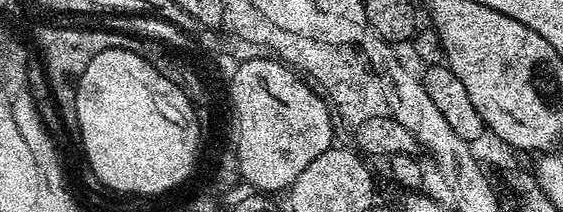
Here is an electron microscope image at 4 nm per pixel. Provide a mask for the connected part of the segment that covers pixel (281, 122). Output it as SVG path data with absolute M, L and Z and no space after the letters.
M273 59L249 63L237 75L233 95L240 128L238 169L240 178L253 186L250 188L261 193L284 192L319 153L334 146L328 103L292 67L276 64Z

